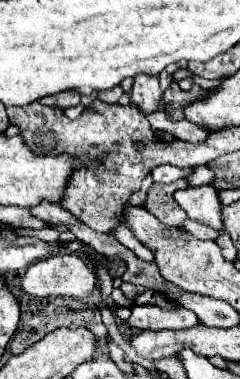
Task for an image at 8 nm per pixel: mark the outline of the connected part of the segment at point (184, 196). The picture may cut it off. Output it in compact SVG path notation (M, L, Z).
M188 186L184 190L176 190L174 200L180 204L180 208L184 208L190 220L222 230L222 218L220 218L222 206L212 186Z

